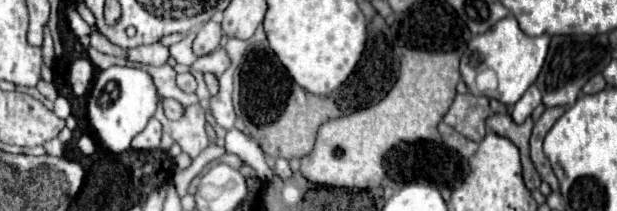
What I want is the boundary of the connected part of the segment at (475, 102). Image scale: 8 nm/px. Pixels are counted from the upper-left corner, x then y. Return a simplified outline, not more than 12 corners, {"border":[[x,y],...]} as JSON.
{"border":[[458,94],[444,122],[470,140],[486,134],[486,96]]}

